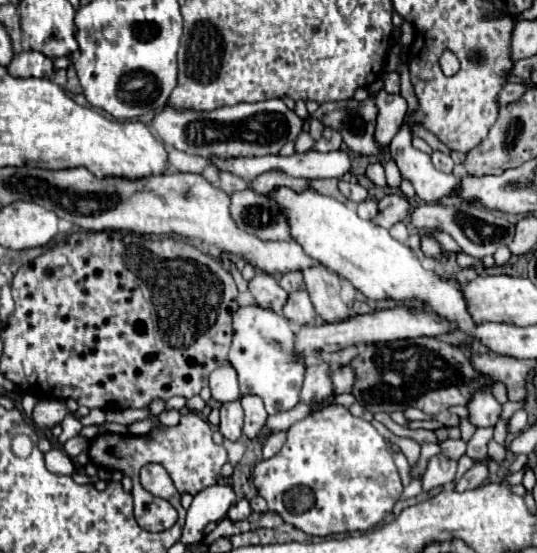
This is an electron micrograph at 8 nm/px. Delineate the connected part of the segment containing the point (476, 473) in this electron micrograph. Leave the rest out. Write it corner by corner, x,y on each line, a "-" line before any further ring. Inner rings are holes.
477,463
473,465
455,485
455,491
469,491
469,489
475,489
479,487
485,479
487,479
489,471
487,471
487,465
485,463

